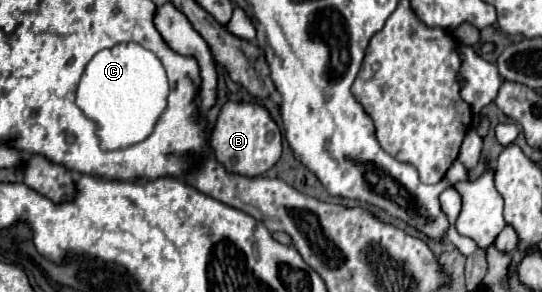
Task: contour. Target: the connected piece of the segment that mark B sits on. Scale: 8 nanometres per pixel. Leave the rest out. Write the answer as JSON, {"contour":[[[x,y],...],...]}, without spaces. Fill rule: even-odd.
{"contour":[[[226,102],[212,130],[210,146],[216,160],[222,162],[228,172],[258,176],[278,162],[282,154],[282,134],[264,106],[256,102]]]}

